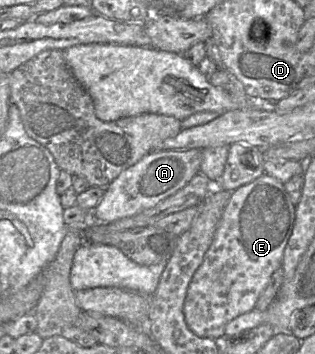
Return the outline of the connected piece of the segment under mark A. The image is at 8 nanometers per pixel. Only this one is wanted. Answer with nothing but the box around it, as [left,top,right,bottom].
[89,149,201,223]

